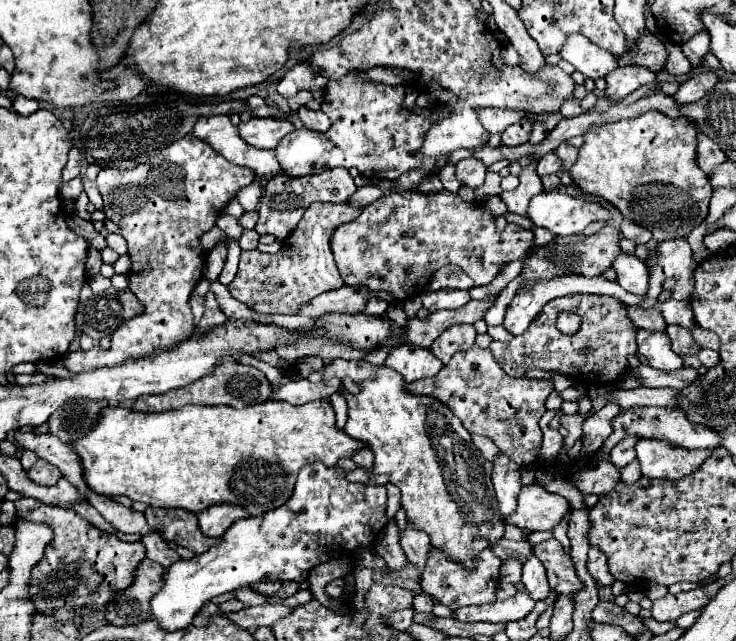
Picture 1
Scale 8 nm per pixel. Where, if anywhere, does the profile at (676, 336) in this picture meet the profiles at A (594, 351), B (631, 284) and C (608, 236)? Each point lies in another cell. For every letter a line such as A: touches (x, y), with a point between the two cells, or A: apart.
A: apart
B: apart
C: apart

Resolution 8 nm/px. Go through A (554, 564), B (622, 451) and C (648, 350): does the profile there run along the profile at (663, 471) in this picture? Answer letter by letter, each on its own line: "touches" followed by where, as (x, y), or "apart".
A: apart
B: touches (633, 448)
C: apart

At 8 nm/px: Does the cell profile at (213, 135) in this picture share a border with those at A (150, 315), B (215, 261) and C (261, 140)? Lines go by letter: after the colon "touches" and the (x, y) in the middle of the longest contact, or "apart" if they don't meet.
A: touches (222, 155)
B: apart
C: touches (251, 144)

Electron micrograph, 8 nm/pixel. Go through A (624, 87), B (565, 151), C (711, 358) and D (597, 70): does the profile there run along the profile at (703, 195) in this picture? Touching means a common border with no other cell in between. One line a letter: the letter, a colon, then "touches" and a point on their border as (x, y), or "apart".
A: apart
B: touches (574, 163)
C: apart
D: apart

